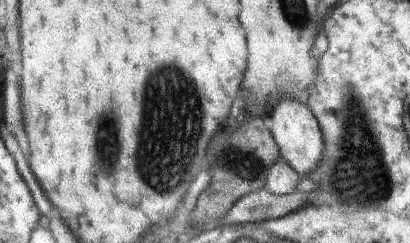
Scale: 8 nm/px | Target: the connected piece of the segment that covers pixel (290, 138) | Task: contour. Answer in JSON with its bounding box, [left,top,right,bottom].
[268,99,325,178]

